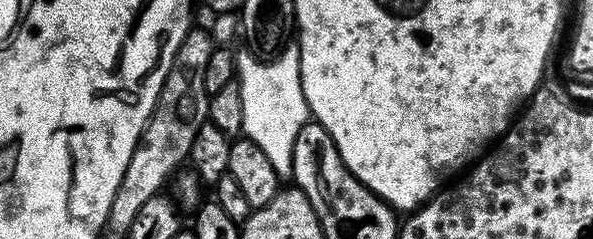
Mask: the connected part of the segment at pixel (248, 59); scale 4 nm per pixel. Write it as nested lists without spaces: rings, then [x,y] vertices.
[[[287,44],[281,53],[269,59],[259,59],[249,51],[239,52],[236,57],[236,89],[243,97],[241,132],[250,137],[264,155],[268,155],[279,179],[293,178],[292,151],[296,135],[300,135],[300,129],[311,120],[302,90],[297,44]]]

